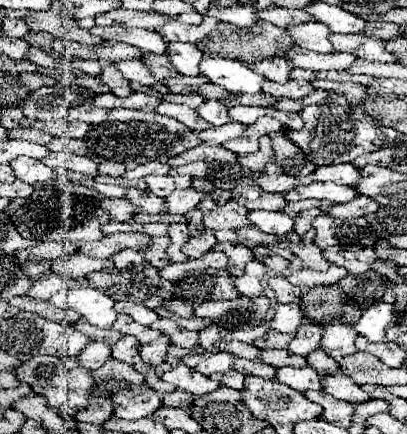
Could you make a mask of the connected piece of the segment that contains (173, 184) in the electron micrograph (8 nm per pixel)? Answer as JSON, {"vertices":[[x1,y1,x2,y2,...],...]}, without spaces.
{"vertices":[[169,174,169,176,145,176,143,178,147,184,147,190,155,196,169,196,177,188,189,188,191,178,189,176,179,176,179,174]]}

